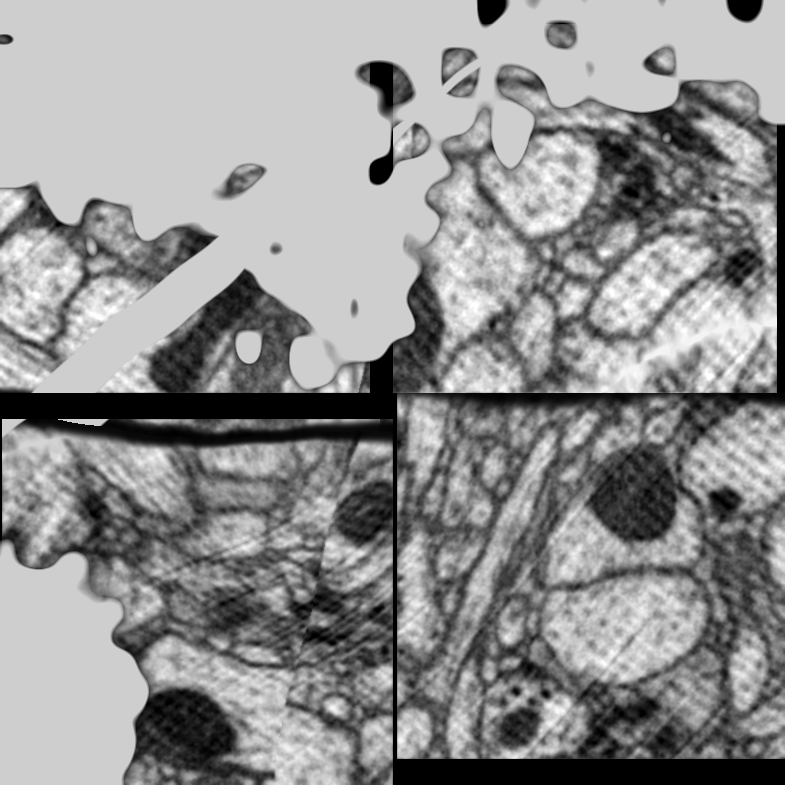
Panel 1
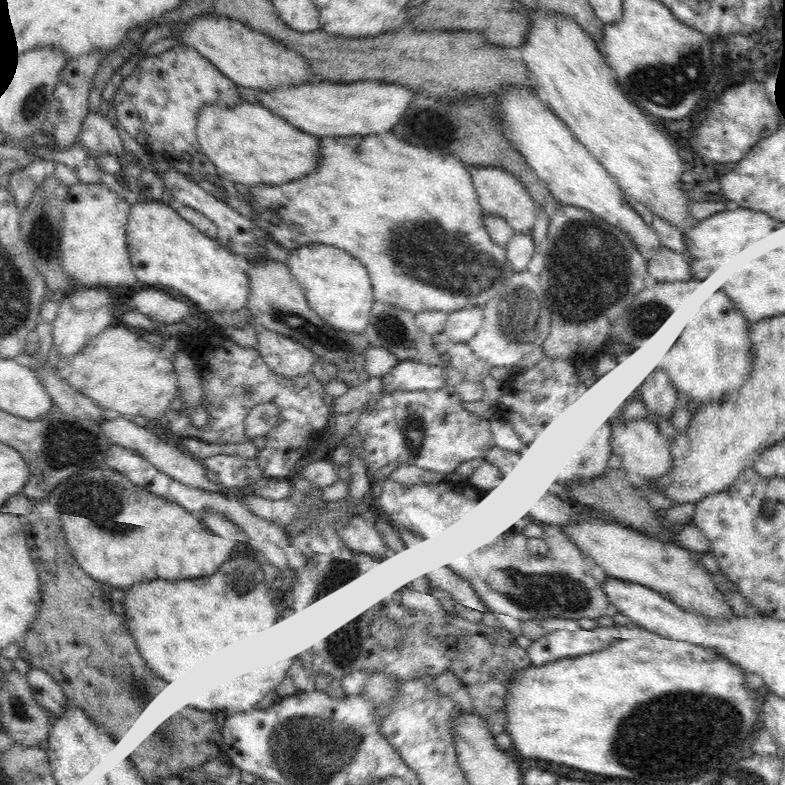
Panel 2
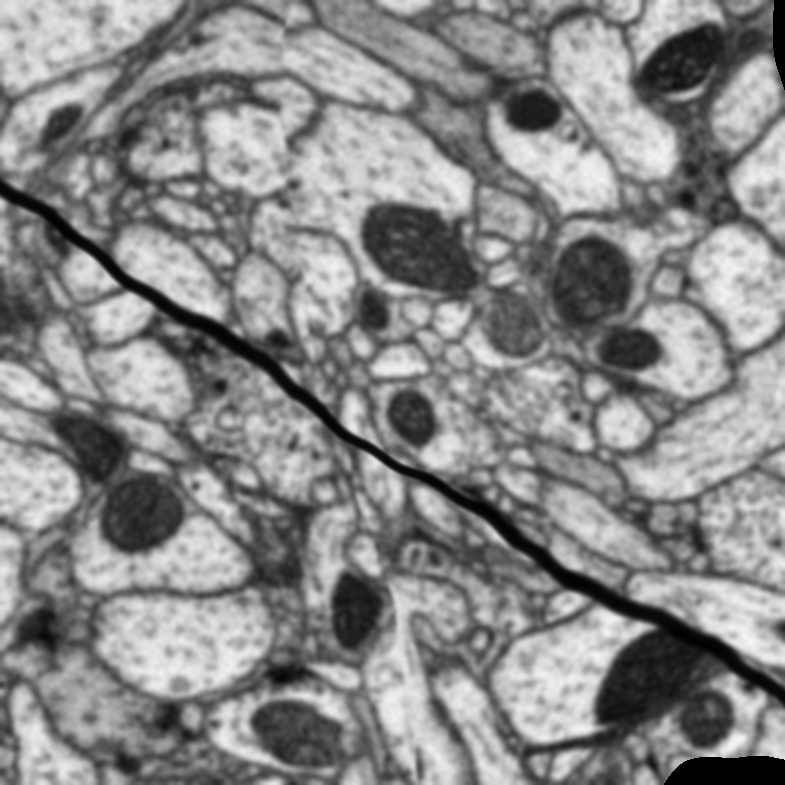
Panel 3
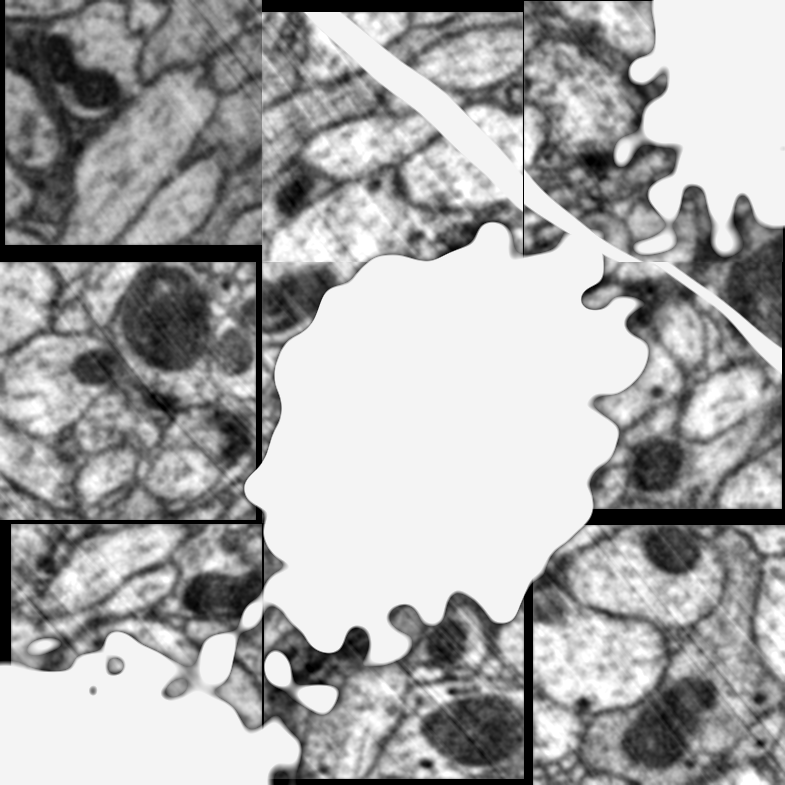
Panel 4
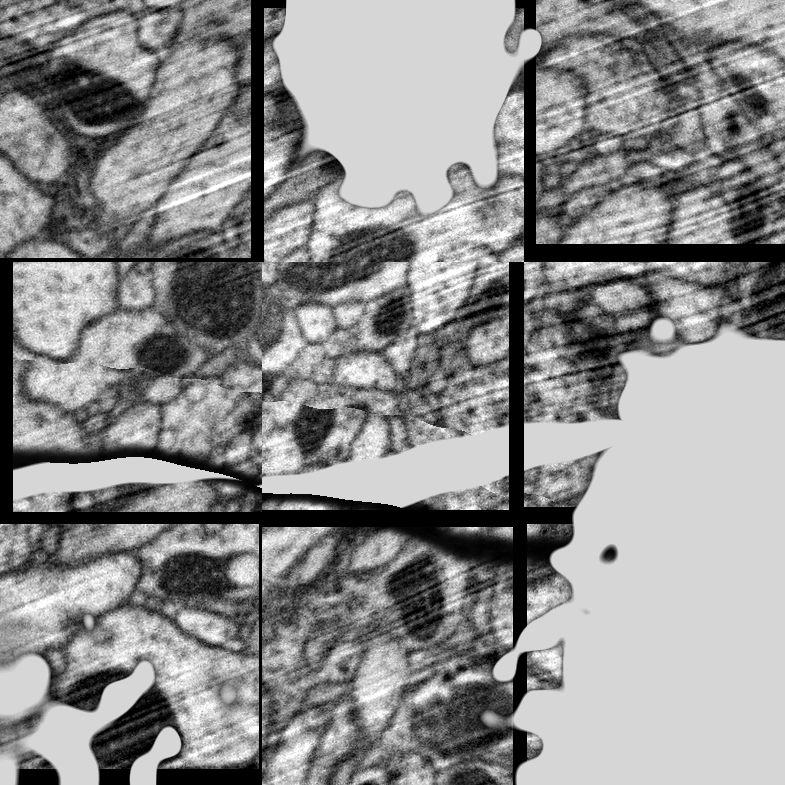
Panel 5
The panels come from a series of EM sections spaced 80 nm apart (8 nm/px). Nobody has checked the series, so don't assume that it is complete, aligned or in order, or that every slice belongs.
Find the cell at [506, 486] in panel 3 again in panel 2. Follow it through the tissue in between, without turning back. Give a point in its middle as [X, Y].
[549, 510]

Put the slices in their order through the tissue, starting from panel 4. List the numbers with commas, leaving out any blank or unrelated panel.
4, 2, 5, 3, 1

